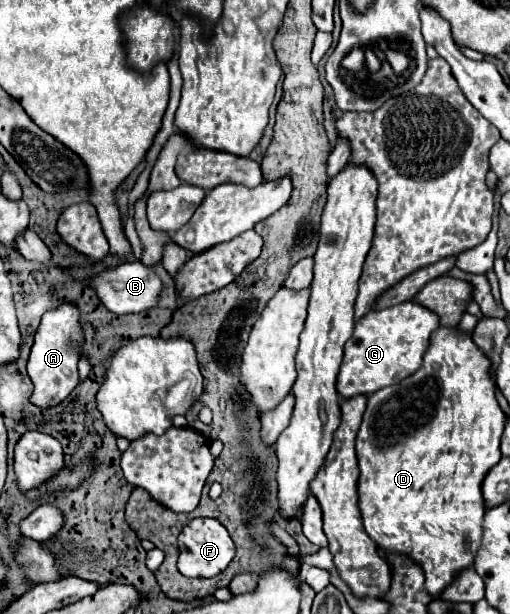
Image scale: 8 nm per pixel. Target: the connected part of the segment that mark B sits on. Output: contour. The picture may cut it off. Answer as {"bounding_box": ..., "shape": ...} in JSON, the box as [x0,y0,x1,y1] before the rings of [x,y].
{"bounding_box":[93,262,163,316],"shape":[[[127,262],[127,264],[119,264],[113,270],[101,272],[99,278],[93,282],[93,286],[103,306],[117,316],[141,314],[141,312],[157,308],[161,300],[161,292],[163,292],[161,278],[155,274],[153,268],[147,268],[141,262]]]}

